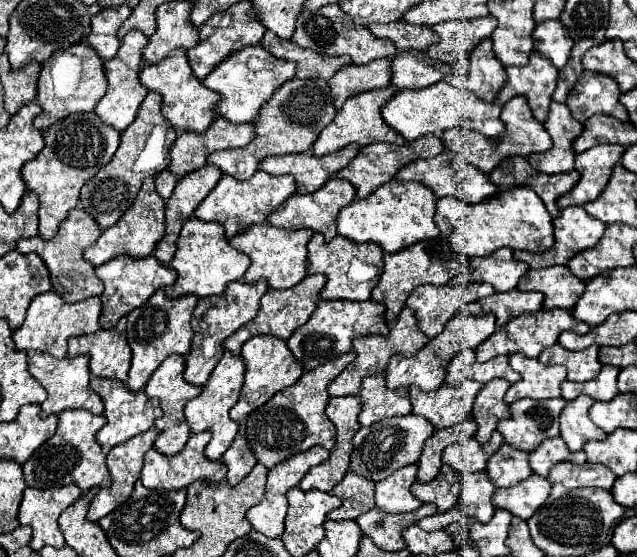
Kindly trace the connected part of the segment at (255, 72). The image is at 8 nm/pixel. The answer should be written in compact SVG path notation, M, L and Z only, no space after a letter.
M248 46L234 56L228 56L228 60L220 62L204 80L204 84L222 94L222 102L216 108L218 116L224 116L232 122L254 122L262 104L272 98L274 90L280 88L284 82L294 78L296 74L296 64L288 60L274 58L270 52L266 52L260 46Z

